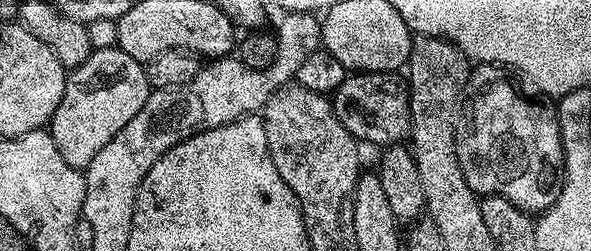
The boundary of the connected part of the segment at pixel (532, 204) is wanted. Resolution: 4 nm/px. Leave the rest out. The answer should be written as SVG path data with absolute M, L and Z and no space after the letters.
M481 64L471 69L468 77L468 87L466 95L462 100L459 117L456 121L456 153L458 154L458 162L462 166L462 174L466 178L466 182L470 186L470 190L474 190L476 195L483 198L488 196L501 196L508 199L514 206L529 214L539 214L547 211L554 199L554 189L558 184L558 173L561 171L564 162L564 147L562 146L562 138L560 137L560 125L554 119L554 112L551 107L543 108L540 104L535 104L532 100L523 100L520 92L507 80L505 69L494 64Z

